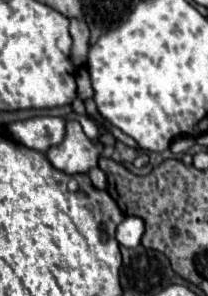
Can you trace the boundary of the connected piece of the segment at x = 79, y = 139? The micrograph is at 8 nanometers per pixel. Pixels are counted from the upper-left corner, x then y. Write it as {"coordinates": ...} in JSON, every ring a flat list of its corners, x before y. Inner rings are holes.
{"coordinates":[[69,121,63,143,51,147,47,151,47,157,55,169,75,175,75,173,87,173,91,167,95,167,99,151,85,137,81,125,77,121]]}

